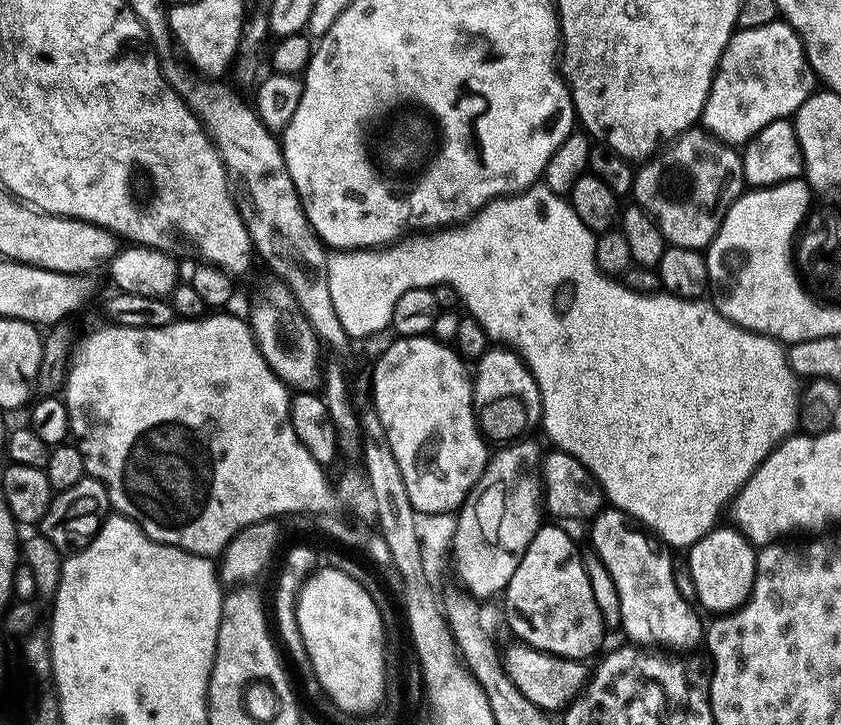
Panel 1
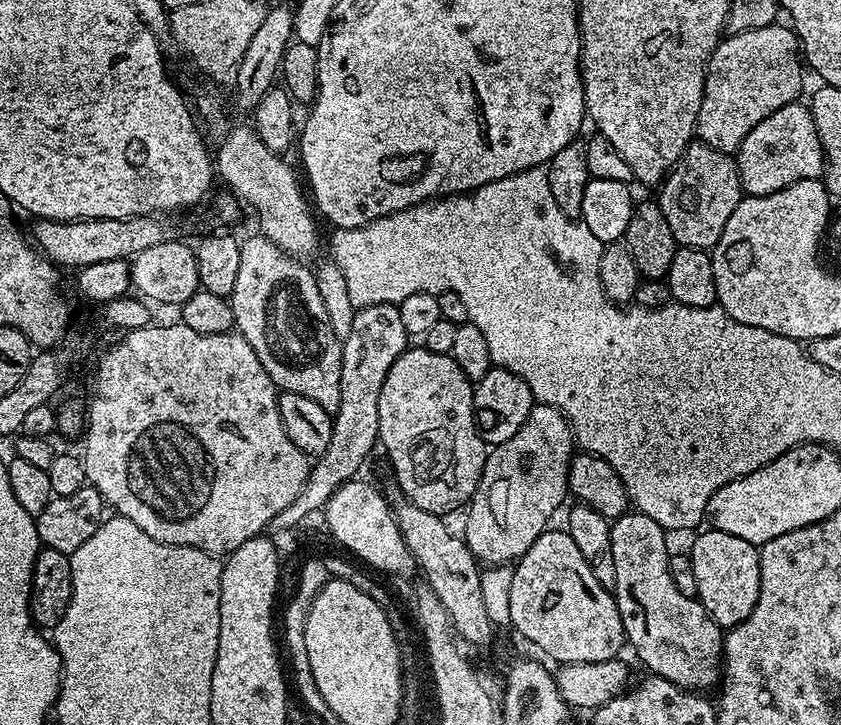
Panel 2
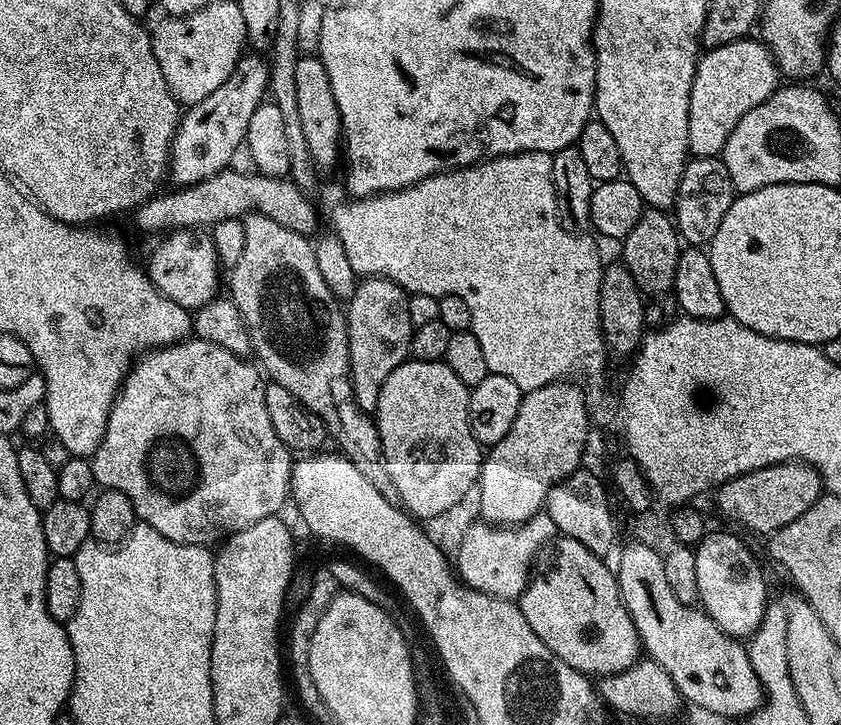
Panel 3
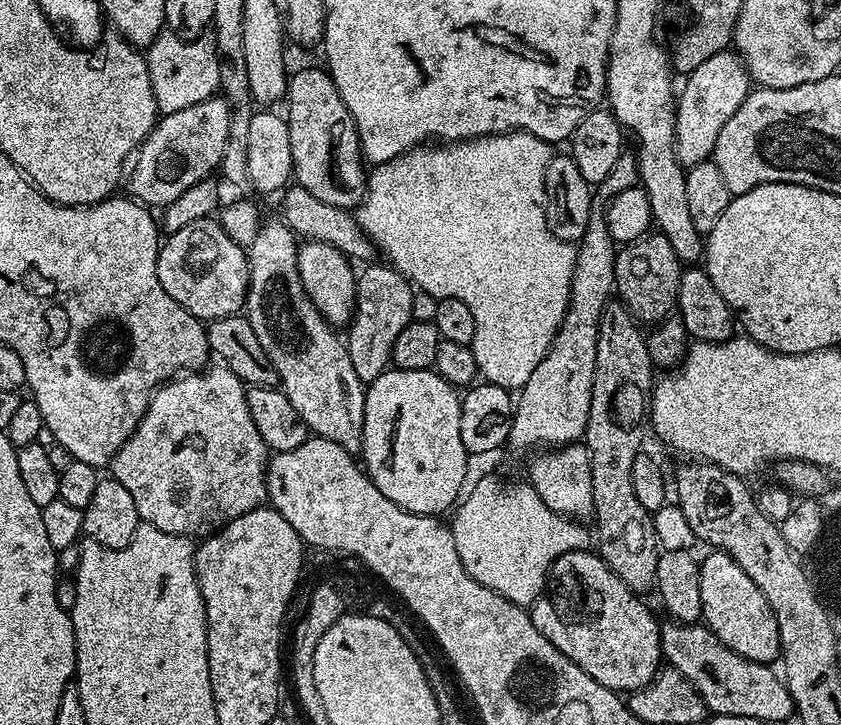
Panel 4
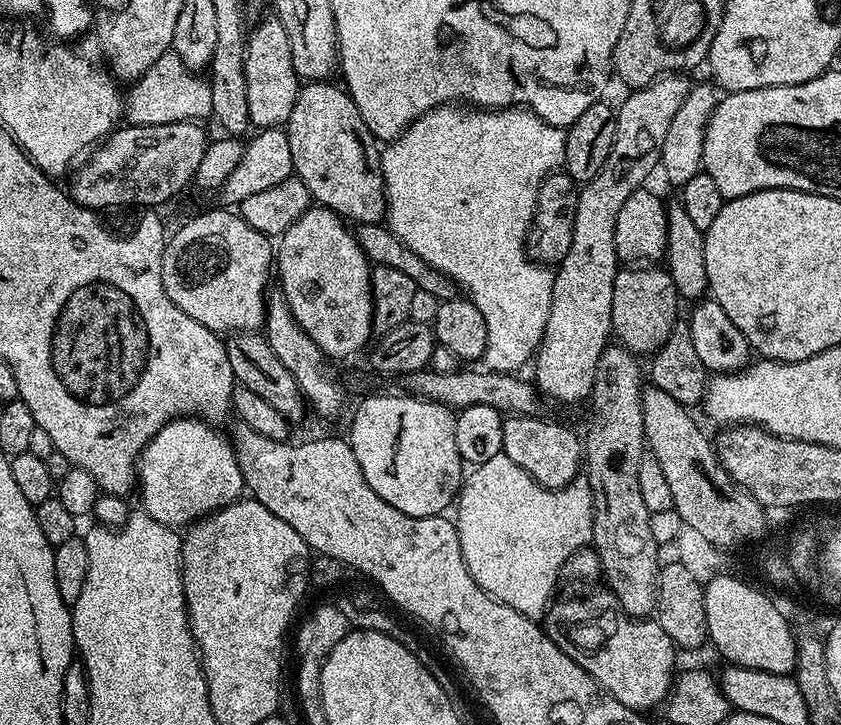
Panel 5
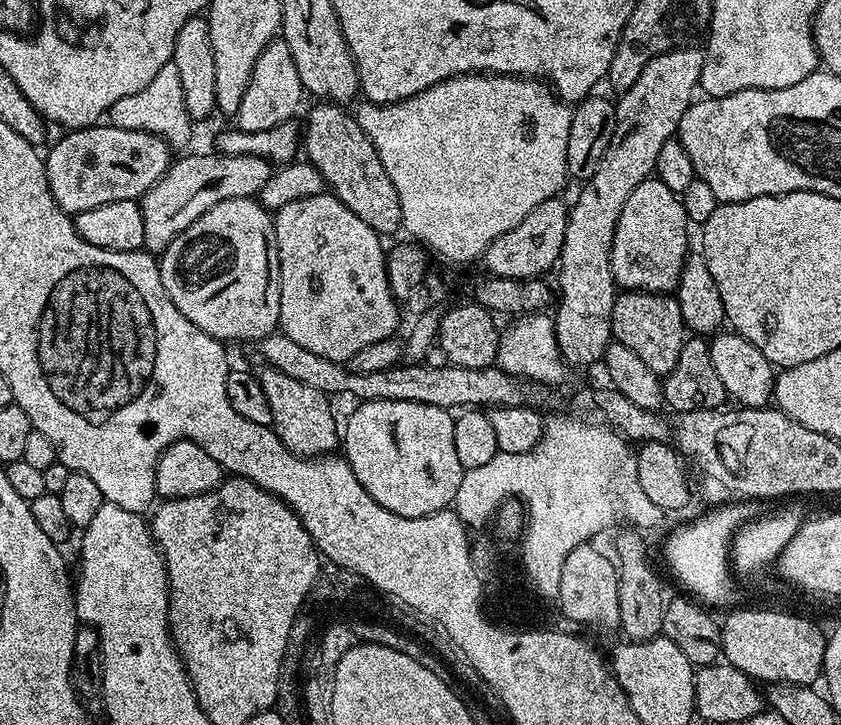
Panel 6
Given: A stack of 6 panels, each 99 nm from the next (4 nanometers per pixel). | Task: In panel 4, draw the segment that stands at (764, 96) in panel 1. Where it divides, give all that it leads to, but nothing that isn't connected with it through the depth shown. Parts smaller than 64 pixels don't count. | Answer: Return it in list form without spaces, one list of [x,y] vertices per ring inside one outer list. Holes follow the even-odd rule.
[[[725,50],[714,54],[714,58],[706,58],[702,66],[687,73],[684,89],[679,89],[676,101],[676,157],[685,169],[694,167],[711,157],[714,146],[718,142],[718,134],[722,134],[722,126],[742,106],[742,102],[750,91],[750,77],[744,71],[735,51]]]

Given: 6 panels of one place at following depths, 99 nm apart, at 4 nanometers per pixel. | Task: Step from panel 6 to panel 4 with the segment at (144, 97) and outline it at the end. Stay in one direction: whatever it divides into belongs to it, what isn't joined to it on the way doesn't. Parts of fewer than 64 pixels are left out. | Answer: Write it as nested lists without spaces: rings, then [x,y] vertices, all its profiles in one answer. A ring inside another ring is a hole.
[[[161,30],[154,38],[154,42],[146,49],[146,59],[150,70],[150,86],[154,90],[157,109],[163,114],[174,114],[174,110],[186,110],[186,106],[198,106],[198,102],[206,102],[210,97],[217,95],[220,87],[220,55],[216,53],[216,45],[211,39],[201,38],[198,40],[183,40],[178,34]]]

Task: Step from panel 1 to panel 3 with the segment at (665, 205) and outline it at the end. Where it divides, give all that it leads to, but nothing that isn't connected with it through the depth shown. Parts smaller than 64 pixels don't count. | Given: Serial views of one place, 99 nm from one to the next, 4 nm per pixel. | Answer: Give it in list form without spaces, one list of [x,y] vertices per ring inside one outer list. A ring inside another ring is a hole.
[[[692,156],[684,168],[682,182],[678,182],[674,205],[674,223],[681,241],[688,246],[711,244],[714,234],[718,234],[718,226],[722,226],[722,218],[726,218],[726,210],[730,210],[737,195],[723,159],[715,156]]]

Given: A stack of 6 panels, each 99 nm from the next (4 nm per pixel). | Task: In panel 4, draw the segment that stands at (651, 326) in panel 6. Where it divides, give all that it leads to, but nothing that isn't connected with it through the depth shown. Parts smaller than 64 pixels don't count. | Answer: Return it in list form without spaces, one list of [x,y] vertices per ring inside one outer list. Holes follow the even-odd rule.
[[[649,231],[617,251],[614,262],[615,295],[641,325],[659,324],[676,308],[681,271],[680,259],[674,250],[670,250],[670,242],[666,242],[660,231]]]

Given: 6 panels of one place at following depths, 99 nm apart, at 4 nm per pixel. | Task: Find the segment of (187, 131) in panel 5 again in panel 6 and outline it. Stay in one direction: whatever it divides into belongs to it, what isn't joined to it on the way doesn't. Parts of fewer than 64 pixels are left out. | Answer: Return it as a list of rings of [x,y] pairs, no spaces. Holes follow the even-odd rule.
[[[97,122],[90,128],[68,130],[64,137],[46,152],[44,169],[48,175],[50,194],[62,211],[75,214],[82,210],[94,210],[94,206],[106,206],[106,202],[119,200],[139,201],[166,174],[174,159],[168,141],[142,130],[126,130],[110,122]]]

